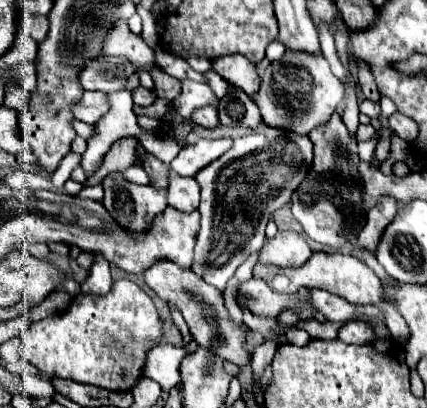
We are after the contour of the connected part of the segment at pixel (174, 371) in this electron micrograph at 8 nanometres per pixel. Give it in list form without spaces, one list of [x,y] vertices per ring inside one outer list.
[[[191,341],[188,347],[176,348],[170,344],[158,344],[148,352],[148,360],[144,366],[144,376],[156,380],[164,392],[170,392],[170,388],[178,386],[180,382],[180,362],[187,352],[193,352],[198,348],[195,341]]]

